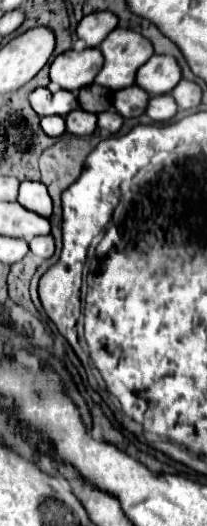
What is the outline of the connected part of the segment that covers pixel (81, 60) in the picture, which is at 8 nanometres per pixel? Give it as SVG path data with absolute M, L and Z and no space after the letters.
M83 49L83 51L65 51L57 55L51 63L51 81L61 89L79 91L85 85L91 85L95 75L103 65L103 55L99 49Z

